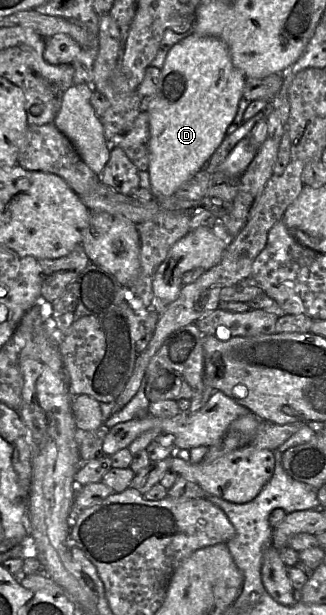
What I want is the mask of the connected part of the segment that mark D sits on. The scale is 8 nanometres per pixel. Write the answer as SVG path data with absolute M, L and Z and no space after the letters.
M190 33L169 50L161 68L156 95L147 109L150 123L150 191L157 201L173 196L185 182L204 168L227 135L227 129L243 98L246 80L244 73L233 65L228 46L217 37Z

